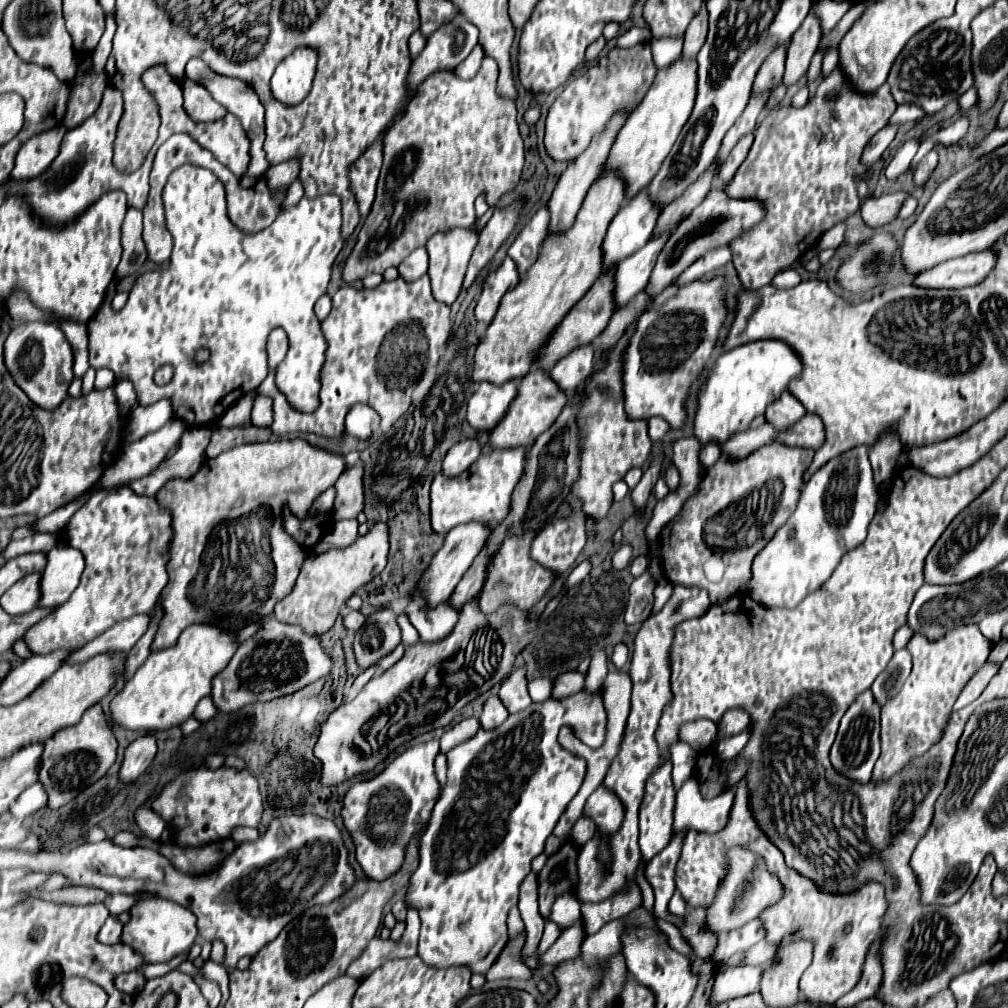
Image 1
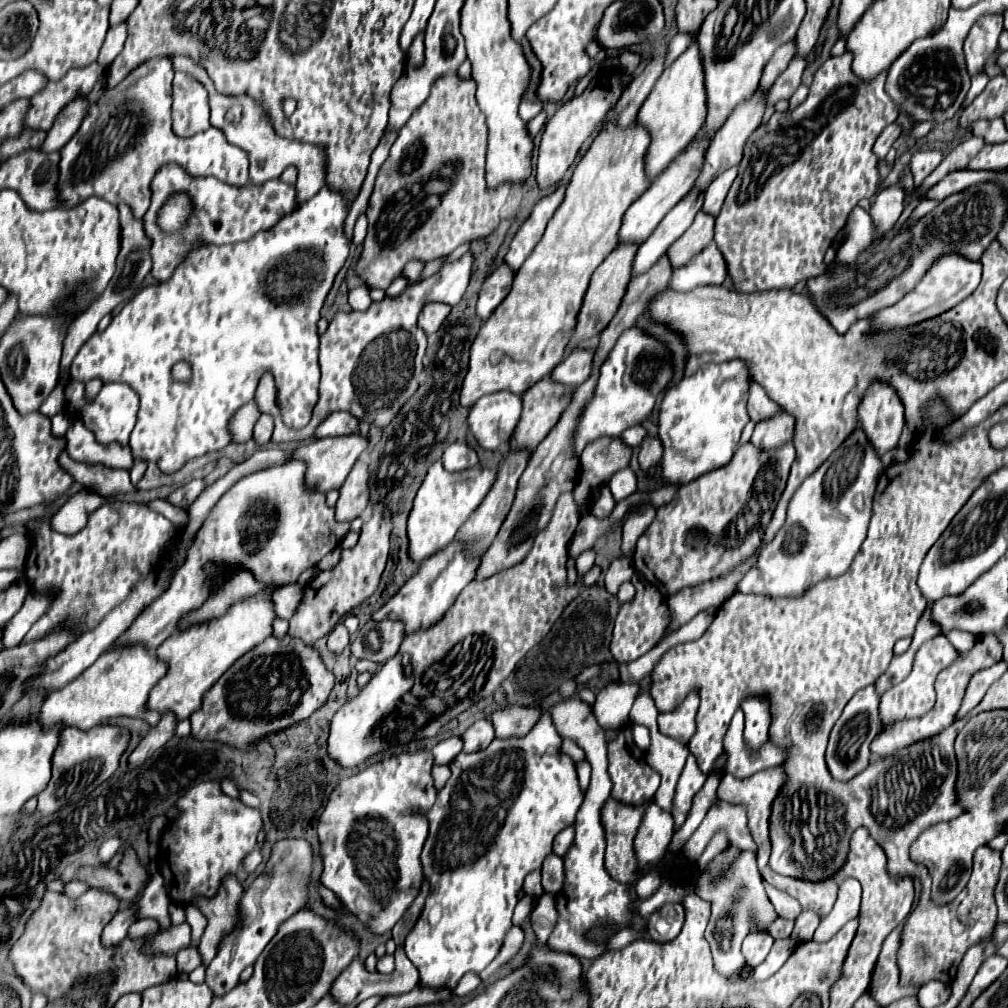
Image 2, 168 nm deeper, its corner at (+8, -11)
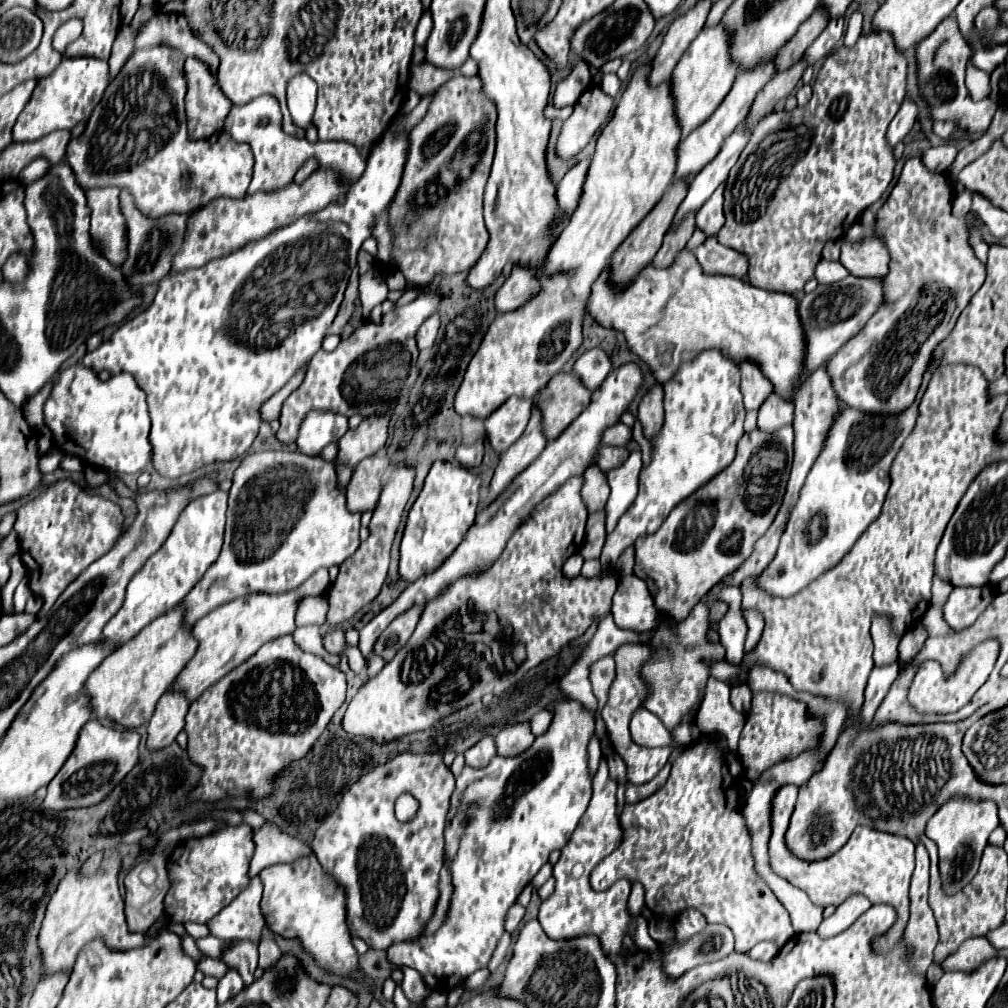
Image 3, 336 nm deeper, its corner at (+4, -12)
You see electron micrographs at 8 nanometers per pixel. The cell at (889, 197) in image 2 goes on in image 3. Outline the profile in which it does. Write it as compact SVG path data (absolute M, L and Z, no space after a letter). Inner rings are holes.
M872 233L860 241L844 239L840 263L856 277L886 277L890 253L886 243Z

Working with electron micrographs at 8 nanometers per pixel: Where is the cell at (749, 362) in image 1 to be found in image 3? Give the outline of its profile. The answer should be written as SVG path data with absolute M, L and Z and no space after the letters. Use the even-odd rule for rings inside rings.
M716 349L702 351L702 355L696 357L692 363L684 363L672 381L664 383L664 411L666 411L664 427L658 433L658 437L652 441L652 463L650 467L642 469L638 497L634 505L630 505L630 509L620 517L616 529L606 535L606 543L600 557L604 569L614 569L618 557L628 545L632 545L640 535L658 531L658 527L664 523L664 519L678 503L682 503L696 489L706 485L712 477L716 477L722 469L726 469L734 461L736 445L744 435L742 425L746 415L746 409L742 405L740 375L736 373L736 365L724 355L720 355L720 351Z

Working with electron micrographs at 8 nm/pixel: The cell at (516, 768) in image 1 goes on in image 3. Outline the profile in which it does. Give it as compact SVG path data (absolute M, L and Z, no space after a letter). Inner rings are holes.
M562 701L558 703L556 707L556 715L554 715L554 721L550 725L550 729L536 737L536 741L532 743L530 749L526 749L524 753L516 755L516 757L502 757L502 755L496 755L488 767L484 769L472 769L472 767L464 767L462 775L456 779L456 789L454 789L454 795L452 795L452 805L460 805L460 809L456 811L456 815L448 821L446 825L446 831L444 831L444 839L446 839L446 845L444 845L444 863L448 865L448 871L452 875L452 899L450 899L450 907L446 911L446 917L444 917L444 923L442 927L434 933L434 935L420 935L416 939L410 939L410 941L400 941L400 943L394 943L392 947L388 948L388 961L392 965L406 965L406 967L412 967L416 969L418 973L424 979L426 987L432 989L432 991L452 991L454 987L458 987L462 981L466 981L474 971L478 969L484 969L488 967L490 959L492 959L492 953L496 949L496 943L498 939L502 937L504 933L504 919L506 919L506 913L508 909L516 903L516 897L520 895L520 891L532 881L532 877L538 873L538 869L548 863L548 855L554 851L554 849L562 849L566 845L566 841L570 839L572 831L576 829L580 817L584 815L586 807L588 807L588 801L590 801L590 795L592 795L592 779L588 775L588 765L586 765L586 745L588 745L588 739L592 735L594 727L592 727L592 721L588 717L588 713L584 711L582 703L578 701Z

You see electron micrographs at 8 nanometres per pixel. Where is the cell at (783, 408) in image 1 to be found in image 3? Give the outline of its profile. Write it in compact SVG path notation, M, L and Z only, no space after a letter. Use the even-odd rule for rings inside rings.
M742 363L740 373L742 373L744 407L746 411L758 411L762 403L774 393L774 387L770 385L770 381L766 381L766 377L762 377L762 373L758 373L758 369L754 369L754 365Z

